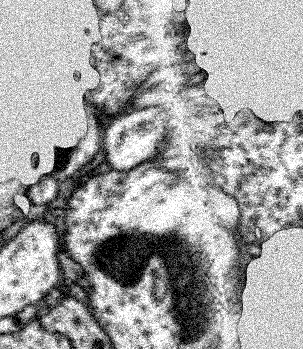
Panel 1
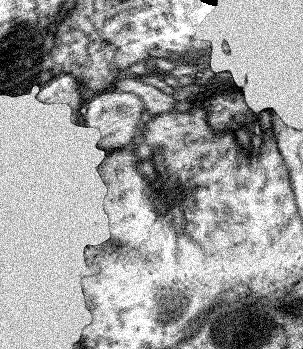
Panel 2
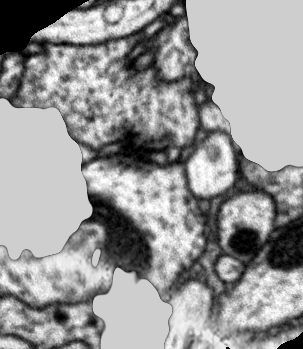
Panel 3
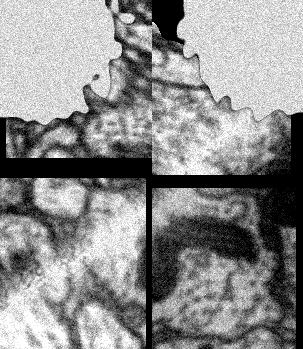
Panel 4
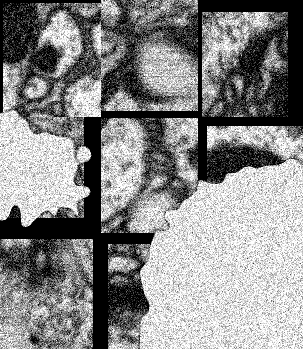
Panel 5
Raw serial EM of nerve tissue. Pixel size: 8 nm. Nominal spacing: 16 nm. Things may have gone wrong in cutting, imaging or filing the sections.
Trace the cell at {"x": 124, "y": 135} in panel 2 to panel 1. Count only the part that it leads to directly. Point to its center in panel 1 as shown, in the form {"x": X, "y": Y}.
{"x": 131, "y": 137}

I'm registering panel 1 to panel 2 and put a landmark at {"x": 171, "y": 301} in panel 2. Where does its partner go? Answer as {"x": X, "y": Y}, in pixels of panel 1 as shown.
{"x": 193, "y": 317}

